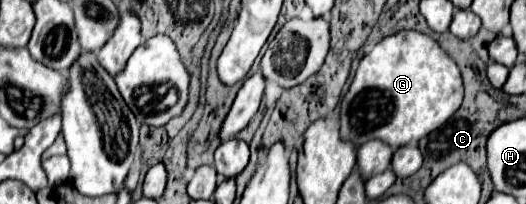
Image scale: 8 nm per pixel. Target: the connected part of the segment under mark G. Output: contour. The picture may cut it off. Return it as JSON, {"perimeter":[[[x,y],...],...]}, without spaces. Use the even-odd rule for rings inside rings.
{"perimeter":[[[399,31],[381,39],[373,51],[361,59],[349,91],[339,103],[339,133],[343,141],[351,141],[355,147],[361,147],[371,139],[379,139],[395,151],[403,145],[417,145],[419,139],[439,129],[459,109],[461,101],[463,81],[459,69],[445,55],[445,51],[437,47],[435,39],[419,35],[417,31]]]}

